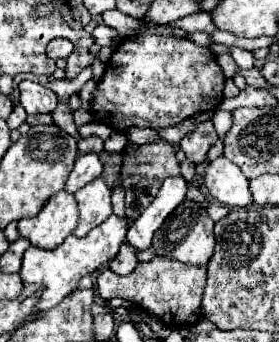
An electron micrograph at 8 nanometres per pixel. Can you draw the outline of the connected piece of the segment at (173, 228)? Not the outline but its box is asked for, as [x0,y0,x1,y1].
[153,199,215,265]

